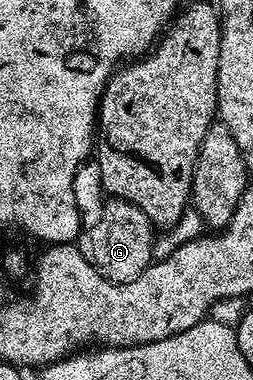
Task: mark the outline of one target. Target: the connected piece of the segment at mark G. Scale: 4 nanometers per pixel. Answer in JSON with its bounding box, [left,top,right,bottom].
[75,198,155,285]

